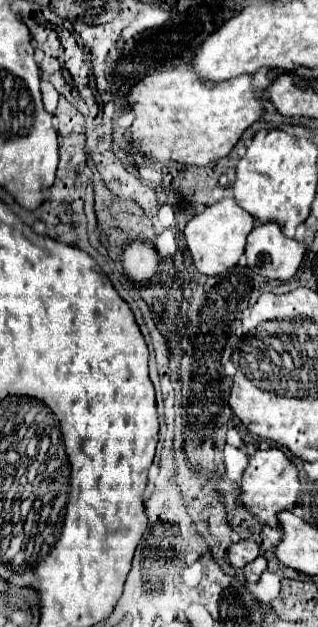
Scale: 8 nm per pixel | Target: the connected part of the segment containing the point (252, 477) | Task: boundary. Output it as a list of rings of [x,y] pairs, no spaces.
[[[275,447],[257,449],[253,455],[249,455],[249,465],[243,471],[243,479],[241,479],[241,485],[237,491],[237,499],[261,523],[279,529],[277,513],[283,509],[295,507],[295,503],[299,499],[299,489],[301,489],[301,485],[299,485],[297,467],[285,457],[285,453],[281,449],[275,449]]]

